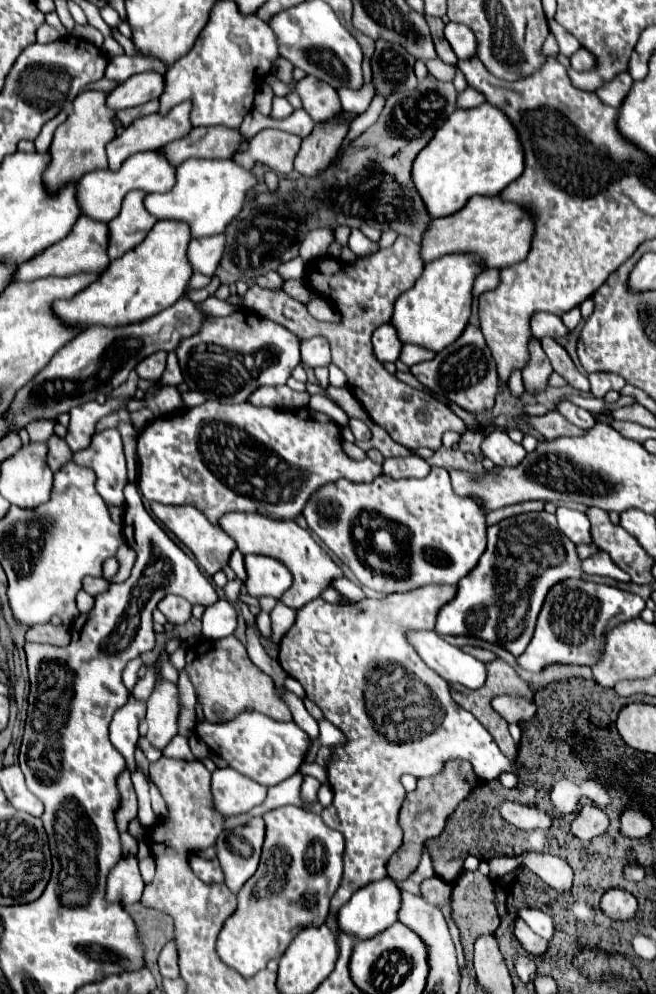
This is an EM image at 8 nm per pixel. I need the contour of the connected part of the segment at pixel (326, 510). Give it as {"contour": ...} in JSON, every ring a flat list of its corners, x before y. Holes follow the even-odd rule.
{"contour":[[433,467,431,473,425,479,393,479,393,477,387,477,387,475,379,475,379,477,375,477,373,483,359,483,357,485,357,483,351,483,351,481,337,481,335,485,325,485,323,489,319,489,319,493,315,493,315,497,311,497,311,501,307,501,307,505,303,509,303,517,307,519,309,529,313,533,317,533,319,539,355,573,359,583,373,589,373,591,379,591,379,593,405,593,405,591,413,591,413,589,419,589,423,585,431,585,431,583,433,585,457,585,459,579,463,579,477,565,477,561,483,555,485,545,487,545,485,513,481,511,481,507,477,507,477,503,473,499,459,497,453,491,449,471,441,469,441,467],[373,525,387,525,387,527,381,527,373,533],[389,557,401,557,401,569,379,569,377,563,383,563]]}

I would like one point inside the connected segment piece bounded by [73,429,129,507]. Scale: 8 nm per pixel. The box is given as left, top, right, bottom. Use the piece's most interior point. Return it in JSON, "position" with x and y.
{"position":[105,456]}

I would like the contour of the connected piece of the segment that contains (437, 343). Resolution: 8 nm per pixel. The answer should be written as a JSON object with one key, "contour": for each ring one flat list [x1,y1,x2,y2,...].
{"contour":[[445,255,425,265,417,283,395,301,391,325,403,343,413,343,427,351,439,353,465,331,471,315,471,287,481,265,475,255]]}

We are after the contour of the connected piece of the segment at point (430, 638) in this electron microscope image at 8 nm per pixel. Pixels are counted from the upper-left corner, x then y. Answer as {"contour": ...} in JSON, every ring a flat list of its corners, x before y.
{"contour":[[419,631,409,635,421,659,445,681,465,685,467,689,479,689,487,677,485,665,473,655,449,645,435,631]]}

